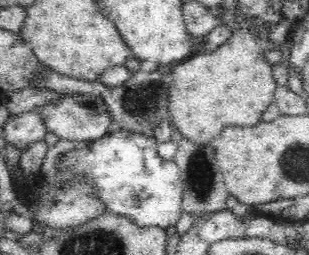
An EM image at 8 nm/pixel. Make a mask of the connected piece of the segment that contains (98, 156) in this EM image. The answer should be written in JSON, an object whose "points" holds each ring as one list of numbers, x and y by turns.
{"points":[[113,128,104,137,101,137,89,148,73,149,63,152,59,156,59,162,55,164,60,171,61,178,72,179,81,173,87,179,93,180,97,197,105,203,105,209,117,215,129,217,137,226,160,226,167,229,176,225,182,212,182,180,179,167,174,160,165,160,157,152,157,141,154,136,149,138,144,134,137,134,129,130]]}

